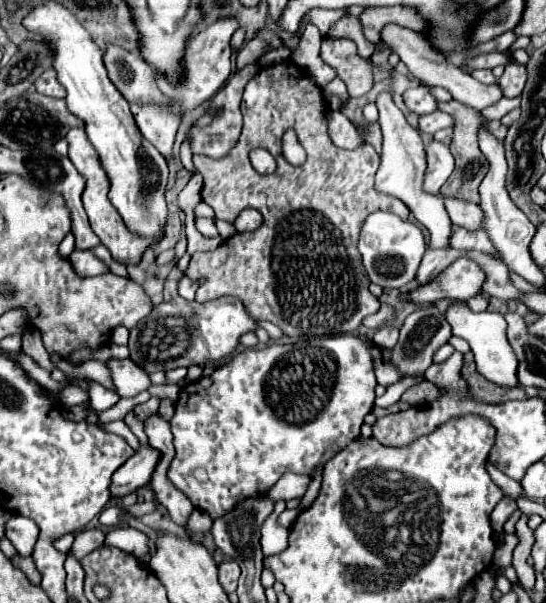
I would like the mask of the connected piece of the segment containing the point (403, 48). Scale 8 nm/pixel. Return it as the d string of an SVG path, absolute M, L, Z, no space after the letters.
M388 24L382 30L382 42L386 42L400 56L400 60L406 64L410 74L414 78L418 78L422 84L442 86L442 88L446 88L452 94L454 100L458 100L458 102L462 102L462 104L466 104L466 106L470 106L474 110L484 110L486 106L492 106L492 104L496 104L502 98L502 90L498 88L498 84L488 86L488 84L482 84L482 82L474 80L460 66L450 64L446 54L438 52L438 48L434 48L430 44L430 40L426 40L422 34L416 34L416 32L408 30L408 28L402 28L402 26L396 26L396 24Z

